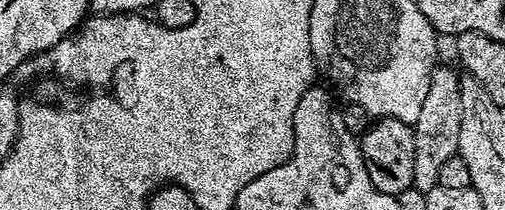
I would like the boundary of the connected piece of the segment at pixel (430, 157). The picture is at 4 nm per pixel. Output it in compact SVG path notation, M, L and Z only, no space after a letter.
M435 67L428 94L424 98L424 107L420 110L420 118L412 125L416 142L416 162L412 162L414 187L426 193L438 184L442 163L447 158L458 155L460 142L460 86L459 73L450 68Z

